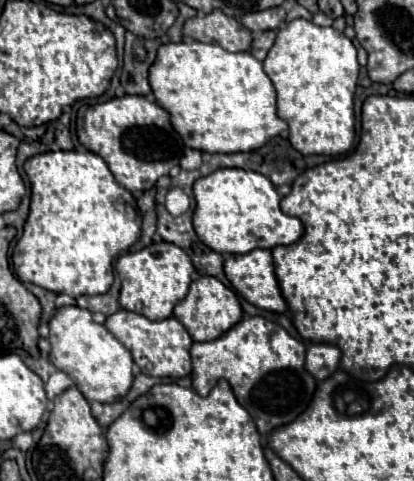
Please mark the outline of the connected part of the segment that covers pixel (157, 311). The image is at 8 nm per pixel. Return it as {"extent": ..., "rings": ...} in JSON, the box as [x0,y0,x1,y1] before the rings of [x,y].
{"extent":[116,242,194,320],"rings":[[[154,242],[142,250],[122,254],[116,262],[116,270],[122,282],[120,308],[142,314],[148,320],[170,318],[174,306],[186,296],[194,274],[194,266],[188,254],[170,242]]]}

